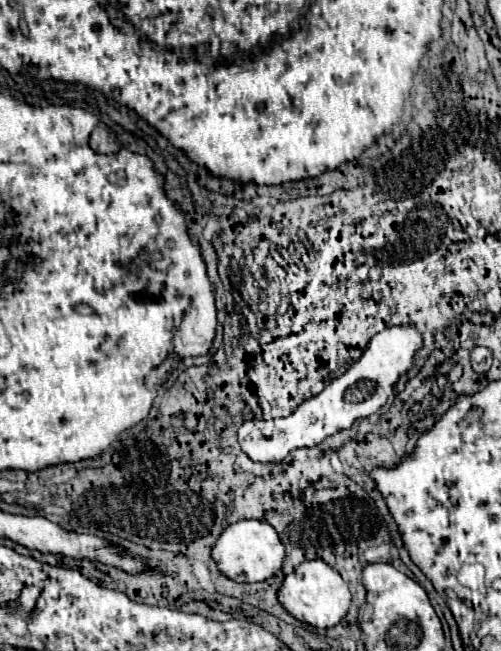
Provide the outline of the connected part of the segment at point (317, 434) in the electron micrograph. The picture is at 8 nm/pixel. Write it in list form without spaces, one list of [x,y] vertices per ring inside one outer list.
[[[393,326],[375,334],[361,354],[361,358],[337,380],[333,380],[321,394],[303,402],[291,416],[279,420],[251,420],[239,428],[241,450],[253,462],[281,462],[295,448],[311,448],[321,444],[327,436],[353,426],[357,418],[375,414],[385,406],[397,380],[413,368],[415,354],[423,346],[421,332],[409,326]]]

